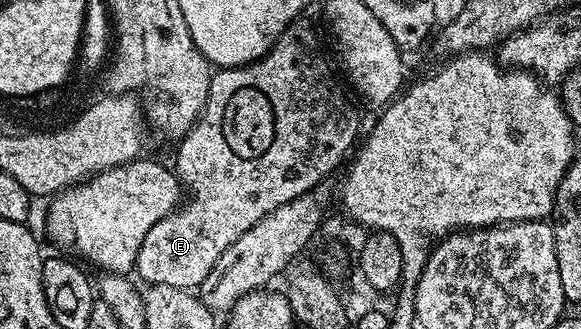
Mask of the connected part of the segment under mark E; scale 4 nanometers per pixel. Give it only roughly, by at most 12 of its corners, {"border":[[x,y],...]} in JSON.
{"border":[[290,25],[213,75],[174,171],[192,201],[134,272],[199,289],[361,135],[325,45]]}

